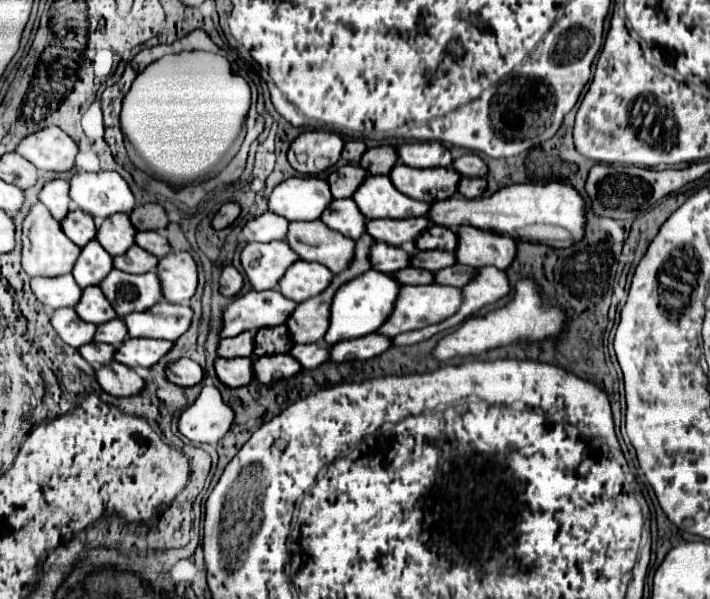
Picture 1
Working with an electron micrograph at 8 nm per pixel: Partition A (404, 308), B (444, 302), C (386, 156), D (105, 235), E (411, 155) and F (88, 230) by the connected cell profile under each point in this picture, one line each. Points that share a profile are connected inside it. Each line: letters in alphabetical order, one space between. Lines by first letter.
A B
C
D
E
F

